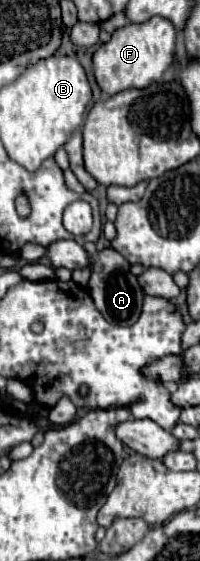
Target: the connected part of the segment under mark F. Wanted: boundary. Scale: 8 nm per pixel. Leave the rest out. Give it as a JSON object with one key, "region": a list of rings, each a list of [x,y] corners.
{"region":[[[150,18],[142,24],[126,24],[112,34],[112,40],[102,44],[94,54],[94,74],[98,86],[108,94],[118,94],[128,88],[146,88],[150,82],[164,82],[166,72],[174,64],[176,28],[166,18]]]}

